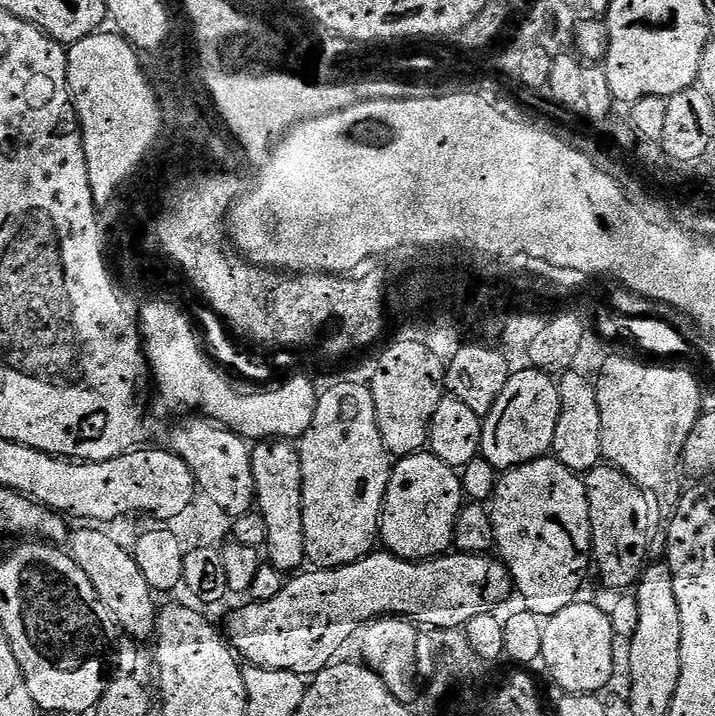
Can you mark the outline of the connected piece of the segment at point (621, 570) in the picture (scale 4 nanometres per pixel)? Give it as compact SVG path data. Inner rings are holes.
M599 464L585 473L584 486L590 506L592 527L592 564L600 571L604 584L616 590L628 590L640 579L640 573L649 563L648 547L656 532L657 509L644 489L619 468Z

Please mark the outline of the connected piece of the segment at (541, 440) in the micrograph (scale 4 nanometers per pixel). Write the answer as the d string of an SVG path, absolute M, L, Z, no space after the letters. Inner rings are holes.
M533 366L525 367L521 372L513 371L509 375L494 406L483 417L480 455L498 470L529 464L531 460L547 457L552 451L554 429L558 427L560 413L560 389L547 371Z

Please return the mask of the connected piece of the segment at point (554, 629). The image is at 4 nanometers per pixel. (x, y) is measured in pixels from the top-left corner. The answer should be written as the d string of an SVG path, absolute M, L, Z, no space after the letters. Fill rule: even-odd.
M573 602L547 617L542 634L542 664L548 667L560 692L574 695L600 694L612 680L616 668L618 638L610 626L607 611L596 604Z

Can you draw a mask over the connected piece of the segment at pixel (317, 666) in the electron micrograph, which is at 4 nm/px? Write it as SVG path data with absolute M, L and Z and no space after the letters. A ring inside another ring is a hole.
M373 550L364 559L341 568L316 568L308 571L312 572L301 571L296 574L301 576L293 575L293 580L289 579L281 592L269 601L245 602L237 612L229 614L226 639L241 661L256 668L292 671L300 677L311 678L337 659L336 651L347 642L348 635L365 622L391 614L405 618L421 616L426 623L433 624L436 630L463 628L470 622L470 618L495 609L495 604L502 603L514 592L512 576L503 560L492 554L459 550L434 556L431 560L418 561L403 560L387 550Z

